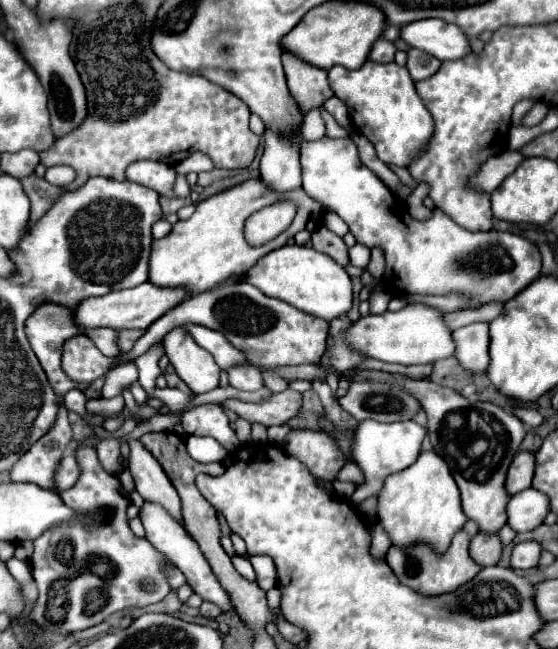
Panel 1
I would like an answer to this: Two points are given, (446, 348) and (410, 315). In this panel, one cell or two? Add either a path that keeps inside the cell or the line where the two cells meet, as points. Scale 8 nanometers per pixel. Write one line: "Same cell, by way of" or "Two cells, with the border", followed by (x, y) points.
Same cell, by way of (427, 331)

